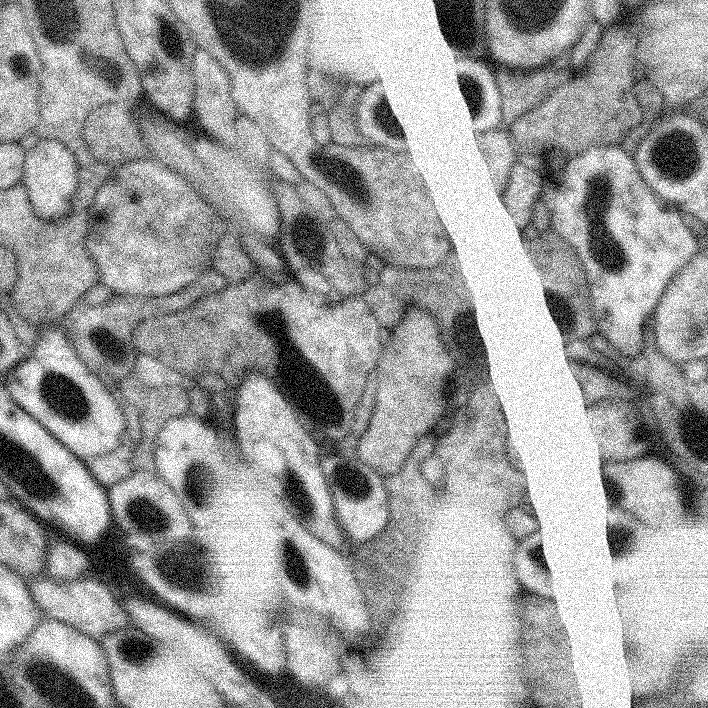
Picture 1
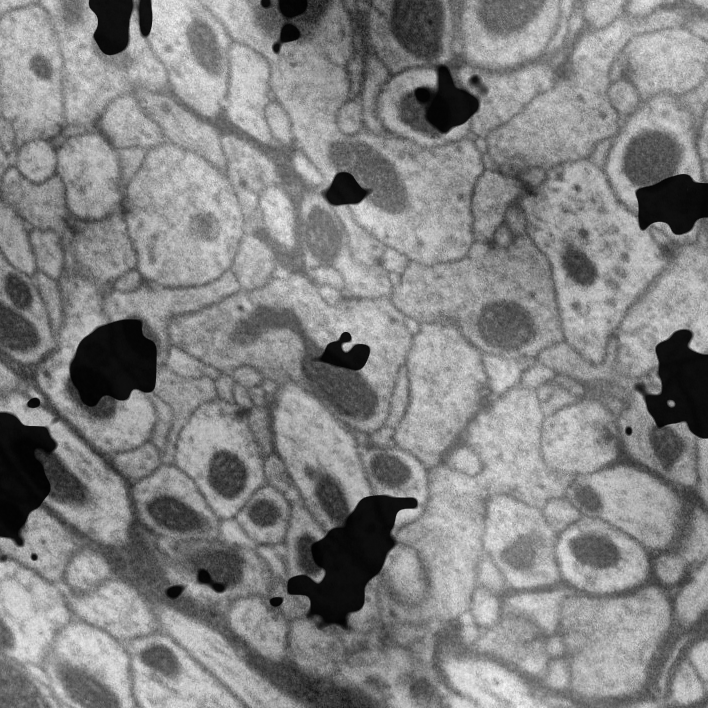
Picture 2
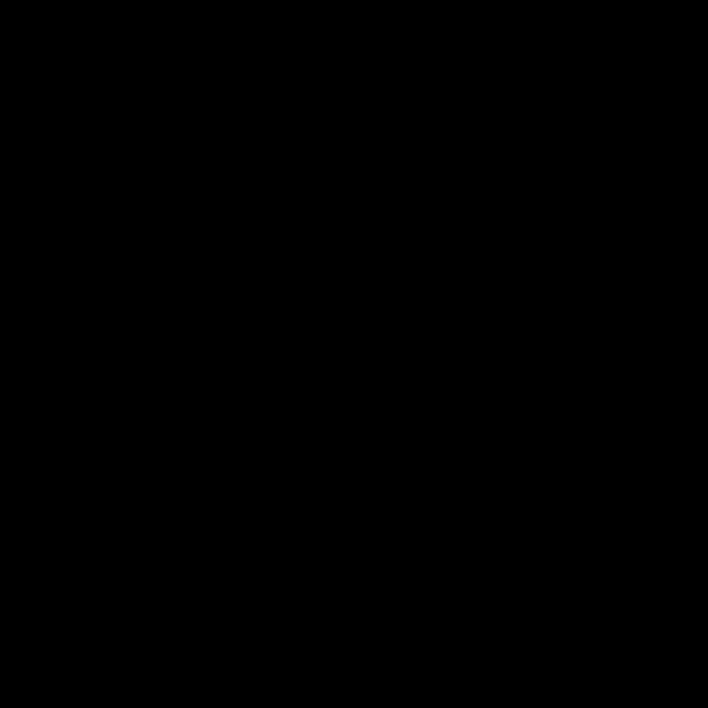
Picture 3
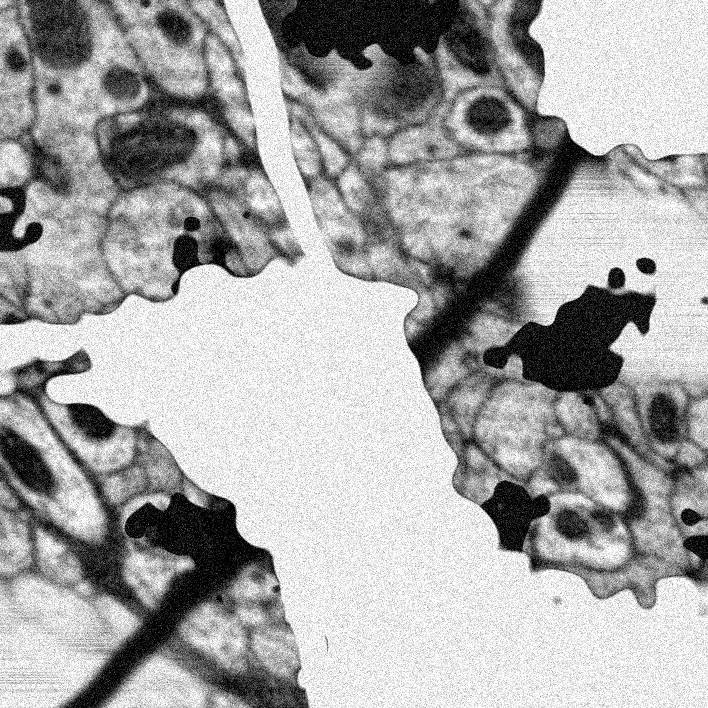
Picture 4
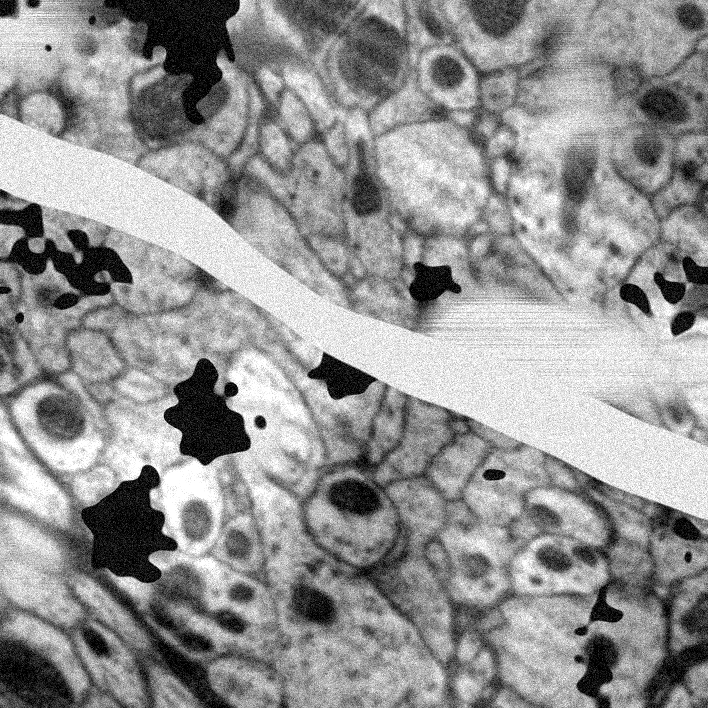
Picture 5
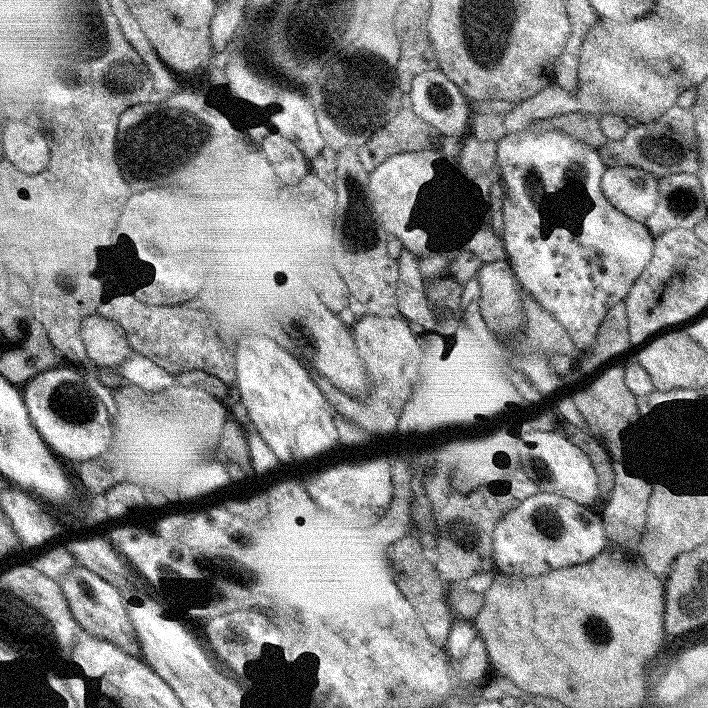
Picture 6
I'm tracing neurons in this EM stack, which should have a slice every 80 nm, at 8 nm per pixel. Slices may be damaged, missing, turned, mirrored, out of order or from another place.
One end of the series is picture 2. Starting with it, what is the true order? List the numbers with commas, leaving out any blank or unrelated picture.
2, 1, 4, 5, 6

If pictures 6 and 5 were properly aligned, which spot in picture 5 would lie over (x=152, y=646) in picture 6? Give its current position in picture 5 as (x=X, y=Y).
(x=147, y=690)

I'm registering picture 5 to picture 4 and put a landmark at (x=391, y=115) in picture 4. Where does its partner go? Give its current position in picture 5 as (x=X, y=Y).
(x=370, y=80)

